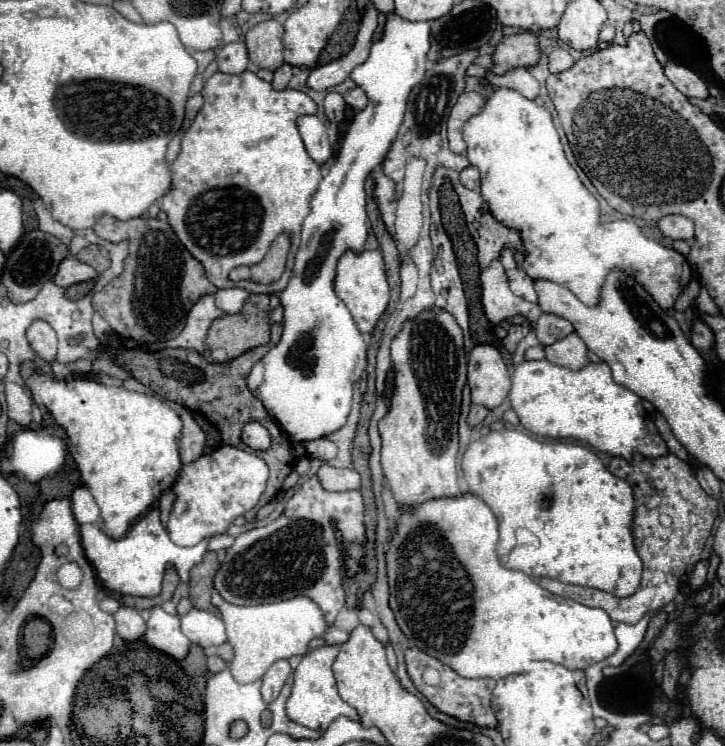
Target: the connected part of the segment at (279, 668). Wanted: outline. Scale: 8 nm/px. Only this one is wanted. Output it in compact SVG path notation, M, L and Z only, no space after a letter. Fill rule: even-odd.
M279 660L267 670L267 674L261 680L261 696L267 704L273 702L279 696L279 692L285 686L289 674L291 674L291 668L289 668L287 660Z

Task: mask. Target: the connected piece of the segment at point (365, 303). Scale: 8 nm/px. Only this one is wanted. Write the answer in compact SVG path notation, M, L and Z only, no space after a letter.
M379 248L363 250L363 252L347 250L339 258L333 290L345 302L345 306L349 308L349 312L351 312L353 320L357 322L359 330L361 332L371 332L375 328L379 316L387 308L387 302L389 302L389 284L387 284L387 276L385 276L381 250Z

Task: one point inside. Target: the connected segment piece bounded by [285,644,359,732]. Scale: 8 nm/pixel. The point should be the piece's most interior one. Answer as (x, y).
(314, 703)

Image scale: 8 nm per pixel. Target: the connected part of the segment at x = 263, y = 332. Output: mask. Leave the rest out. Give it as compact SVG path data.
M251 296L239 314L225 314L217 318L207 332L207 352L211 358L213 348L223 348L229 358L241 356L243 352L269 342L269 296Z

